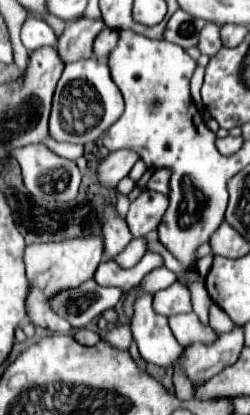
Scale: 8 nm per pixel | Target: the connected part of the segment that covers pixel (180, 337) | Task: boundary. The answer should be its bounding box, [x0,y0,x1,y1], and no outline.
[169,312,217,348]

